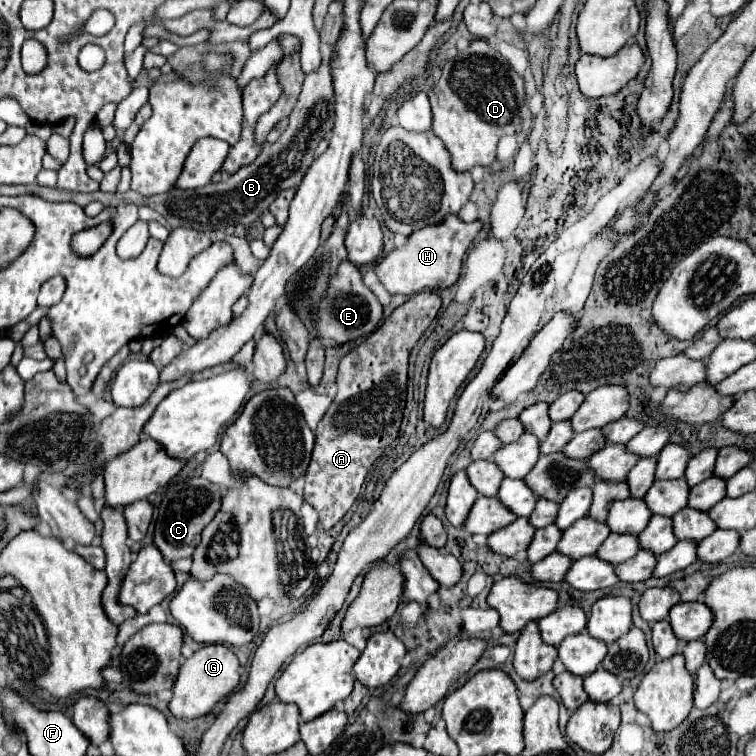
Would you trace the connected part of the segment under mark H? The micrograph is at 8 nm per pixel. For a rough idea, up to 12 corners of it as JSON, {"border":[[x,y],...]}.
{"border":[[448,215],[378,259],[392,295],[452,287],[482,223]]}

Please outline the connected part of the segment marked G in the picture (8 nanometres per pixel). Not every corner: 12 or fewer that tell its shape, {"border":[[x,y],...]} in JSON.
{"border":[[206,645],[178,671],[170,713],[196,719],[230,695],[238,657]]}

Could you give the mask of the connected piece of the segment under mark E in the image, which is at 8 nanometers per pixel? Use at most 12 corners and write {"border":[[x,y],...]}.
{"border":[[356,265],[332,277],[316,333],[336,343],[374,333],[384,317]]}

